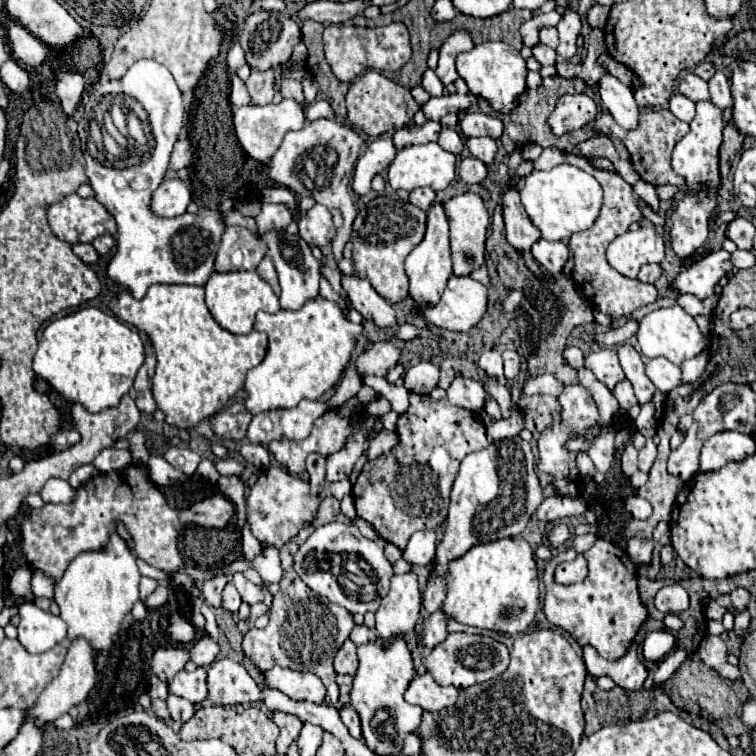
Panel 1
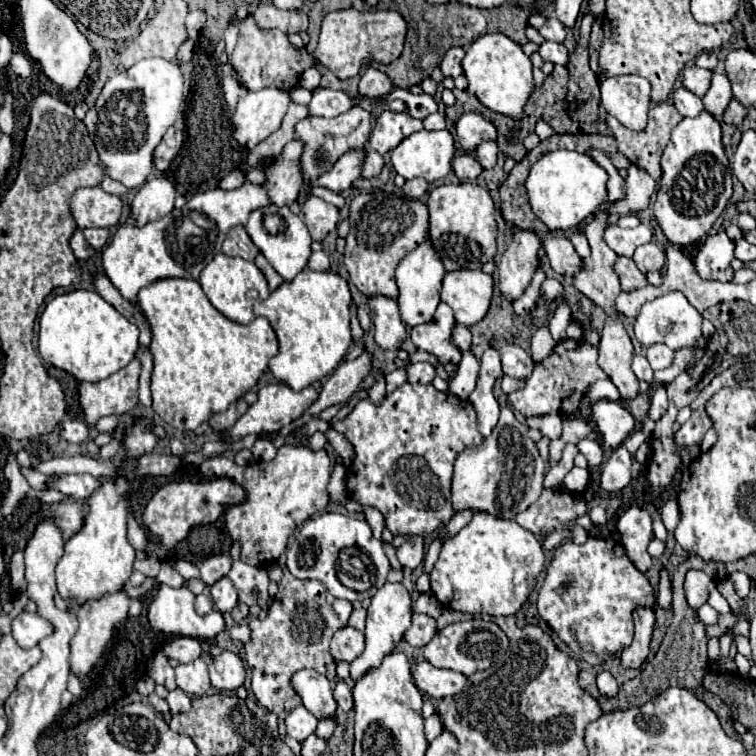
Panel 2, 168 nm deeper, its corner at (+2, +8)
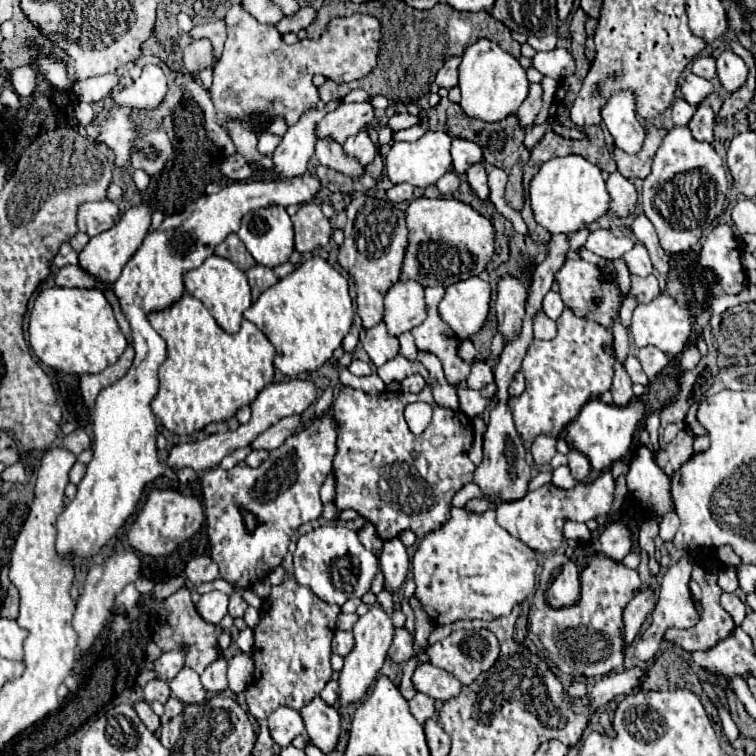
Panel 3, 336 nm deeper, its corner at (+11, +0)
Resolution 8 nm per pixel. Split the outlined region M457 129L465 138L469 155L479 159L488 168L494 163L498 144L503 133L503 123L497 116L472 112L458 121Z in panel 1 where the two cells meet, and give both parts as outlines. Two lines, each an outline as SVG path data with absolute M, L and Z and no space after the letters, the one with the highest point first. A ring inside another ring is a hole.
M472 112L458 121L457 129L465 139L487 137L500 140L504 126L497 116Z
M475 137L465 139L465 149L469 151L469 155L479 159L488 168L494 163L498 144L495 139L487 137Z

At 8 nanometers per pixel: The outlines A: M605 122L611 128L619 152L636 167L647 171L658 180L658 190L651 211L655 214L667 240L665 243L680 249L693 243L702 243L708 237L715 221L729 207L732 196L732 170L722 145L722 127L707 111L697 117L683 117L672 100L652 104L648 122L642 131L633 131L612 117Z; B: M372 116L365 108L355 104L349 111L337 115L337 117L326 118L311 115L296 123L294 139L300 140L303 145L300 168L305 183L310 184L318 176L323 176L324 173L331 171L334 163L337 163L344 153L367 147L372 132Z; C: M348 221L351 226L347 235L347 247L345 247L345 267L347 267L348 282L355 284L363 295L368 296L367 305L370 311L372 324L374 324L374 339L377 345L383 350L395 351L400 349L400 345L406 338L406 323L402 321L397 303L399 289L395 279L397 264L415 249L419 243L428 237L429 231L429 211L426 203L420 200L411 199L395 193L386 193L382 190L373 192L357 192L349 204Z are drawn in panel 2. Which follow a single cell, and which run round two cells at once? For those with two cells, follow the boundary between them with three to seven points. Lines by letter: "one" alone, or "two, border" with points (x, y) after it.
A: two, border (683, 117), (670, 131), (668, 140), (662, 150), (659, 161), (661, 170), (659, 180)
B: one
C: two, border (368, 296), (370, 294), (382, 294), (395, 299)

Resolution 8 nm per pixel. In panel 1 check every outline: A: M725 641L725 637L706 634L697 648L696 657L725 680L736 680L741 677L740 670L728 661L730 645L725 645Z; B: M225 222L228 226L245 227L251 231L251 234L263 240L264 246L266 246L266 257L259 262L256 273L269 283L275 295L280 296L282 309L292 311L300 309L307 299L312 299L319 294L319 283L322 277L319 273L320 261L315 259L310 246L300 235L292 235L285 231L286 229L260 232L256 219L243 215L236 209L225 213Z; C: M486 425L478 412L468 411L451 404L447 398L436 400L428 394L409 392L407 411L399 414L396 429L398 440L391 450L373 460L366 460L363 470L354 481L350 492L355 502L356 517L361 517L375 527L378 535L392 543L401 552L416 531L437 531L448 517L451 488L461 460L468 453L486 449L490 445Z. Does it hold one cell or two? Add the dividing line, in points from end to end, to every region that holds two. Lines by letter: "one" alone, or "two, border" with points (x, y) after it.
A: one
B: two, border (266, 257), (271, 261), (276, 272), (280, 295)
C: one

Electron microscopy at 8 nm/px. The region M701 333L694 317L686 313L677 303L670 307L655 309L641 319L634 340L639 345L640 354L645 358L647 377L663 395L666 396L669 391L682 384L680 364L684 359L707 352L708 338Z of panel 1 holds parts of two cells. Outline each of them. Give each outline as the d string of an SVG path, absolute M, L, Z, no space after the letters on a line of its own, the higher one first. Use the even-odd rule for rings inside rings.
M675 303L670 307L661 307L661 309L655 309L645 315L640 321L634 340L639 345L638 349L643 358L665 357L671 363L680 365L684 359L690 359L699 353L707 352L708 338L701 333L694 317L686 313L681 305Z
M655 357L654 359L645 359L646 375L651 379L656 390L663 395L669 391L675 390L682 384L682 372L680 365L671 363L665 357Z

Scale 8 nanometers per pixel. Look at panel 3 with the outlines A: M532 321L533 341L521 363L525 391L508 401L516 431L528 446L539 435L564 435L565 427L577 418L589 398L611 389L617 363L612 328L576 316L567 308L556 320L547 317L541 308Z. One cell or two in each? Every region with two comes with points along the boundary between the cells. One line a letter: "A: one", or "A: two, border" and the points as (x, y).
A: two, border (555, 320), (556, 334), (552, 338), (533, 339)

